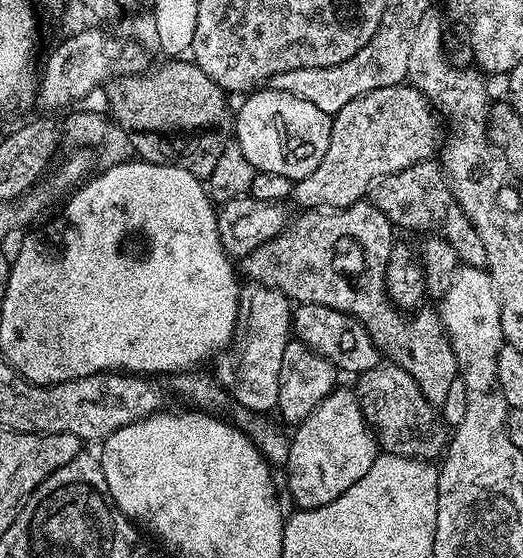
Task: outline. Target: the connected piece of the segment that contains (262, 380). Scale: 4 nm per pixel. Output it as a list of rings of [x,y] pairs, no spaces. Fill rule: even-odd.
[[[246,282],[238,294],[238,321],[234,338],[228,347],[213,361],[213,375],[230,393],[233,403],[243,404],[250,412],[270,414],[277,409],[280,394],[280,362],[284,359],[284,346],[292,339],[292,302],[280,290],[263,284]]]

